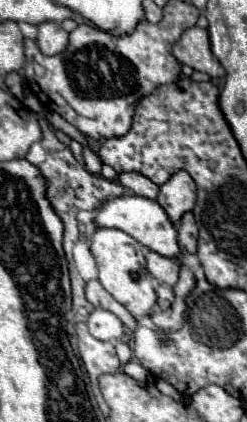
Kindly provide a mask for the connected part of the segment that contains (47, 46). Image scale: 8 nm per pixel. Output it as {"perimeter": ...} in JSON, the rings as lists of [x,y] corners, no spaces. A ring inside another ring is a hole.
{"perimeter":[[[43,22],[39,24],[37,46],[43,54],[61,54],[69,44],[69,34],[57,22]]]}

